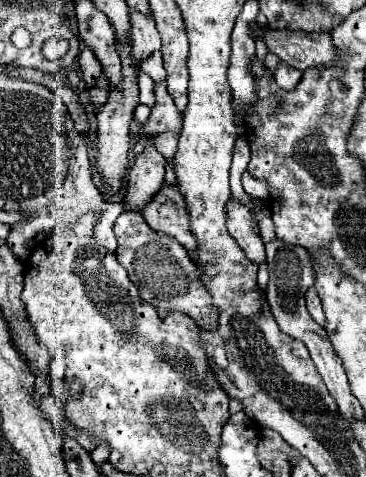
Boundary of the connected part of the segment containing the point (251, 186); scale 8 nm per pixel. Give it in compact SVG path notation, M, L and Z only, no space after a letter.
M244 172L242 174L242 186L246 190L246 194L250 194L252 198L258 198L258 200L268 200L270 198L270 192L268 192L268 184L264 180L256 180L252 174Z

